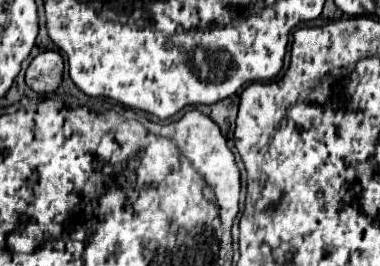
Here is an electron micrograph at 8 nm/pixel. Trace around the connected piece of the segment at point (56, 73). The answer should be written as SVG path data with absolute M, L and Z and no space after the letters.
M57 51L39 53L27 67L25 83L35 93L53 93L61 85L63 57Z

